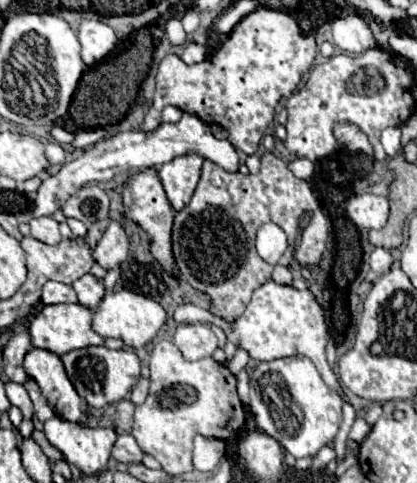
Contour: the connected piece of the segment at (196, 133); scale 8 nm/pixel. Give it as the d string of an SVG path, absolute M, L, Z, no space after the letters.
M184 113L178 123L162 123L156 131L152 133L142 133L142 131L124 131L118 135L112 135L108 139L98 141L90 149L86 149L78 159L72 159L60 167L58 173L50 175L48 179L42 181L36 199L34 199L34 217L42 215L52 215L56 209L62 207L62 201L72 197L80 187L96 181L110 181L114 175L124 173L124 171L136 171L136 169L146 169L152 165L162 165L166 161L172 161L178 155L190 155L196 153L204 159L214 161L222 169L236 173L240 167L240 159L236 149L230 145L226 139L216 139L210 131L210 127L196 115Z

